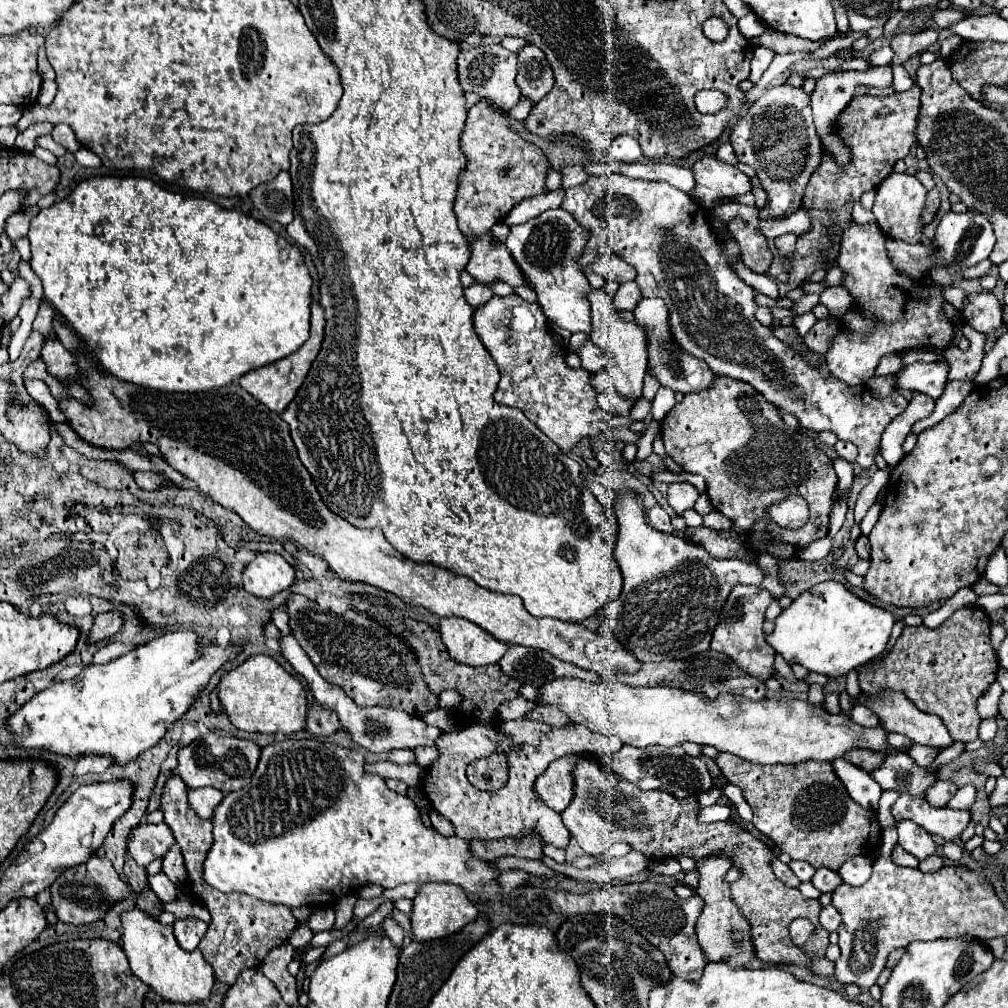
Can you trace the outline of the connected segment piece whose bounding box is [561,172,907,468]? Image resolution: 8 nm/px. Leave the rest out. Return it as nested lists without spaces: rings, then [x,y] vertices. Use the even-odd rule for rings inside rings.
[[[605,172],[601,176],[589,176],[589,180],[583,182],[581,186],[567,188],[561,208],[567,210],[583,230],[589,232],[589,240],[581,256],[577,258],[581,270],[587,270],[599,256],[607,254],[621,256],[627,264],[631,264],[637,270],[637,284],[643,296],[645,298],[657,296],[665,300],[665,306],[669,310],[671,336],[681,346],[683,352],[705,360],[717,376],[749,382],[773,406],[795,414],[803,428],[815,432],[831,430],[837,434],[839,440],[853,442],[859,448],[857,464],[861,468],[873,466],[873,458],[879,452],[879,440],[889,424],[889,418],[895,418],[899,412],[903,412],[907,400],[895,390],[885,398],[885,402],[877,402],[865,386],[847,386],[835,376],[823,374],[819,368],[809,366],[801,356],[785,352],[785,348],[781,348],[781,340],[777,340],[769,332],[769,328],[759,324],[753,316],[757,308],[753,300],[755,290],[741,282],[729,266],[729,260],[733,256],[739,256],[735,240],[731,236],[719,240],[711,230],[711,222],[707,220],[705,210],[697,208],[697,204],[685,192],[661,180],[655,182],[633,180],[623,174]]]

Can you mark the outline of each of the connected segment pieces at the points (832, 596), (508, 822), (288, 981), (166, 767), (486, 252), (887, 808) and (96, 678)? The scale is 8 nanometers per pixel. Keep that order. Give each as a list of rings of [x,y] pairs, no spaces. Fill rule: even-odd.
[[[821,582],[803,592],[775,620],[775,630],[767,634],[767,644],[779,652],[787,664],[801,664],[809,672],[831,678],[845,676],[849,670],[877,658],[891,636],[895,618],[891,612],[863,602],[839,582]]]
[[[509,720],[501,722],[499,726],[467,726],[457,732],[443,732],[435,748],[439,752],[437,760],[425,768],[425,776],[419,784],[421,794],[433,804],[433,808],[447,818],[455,834],[467,842],[471,840],[501,840],[501,838],[515,838],[521,840],[529,834],[537,834],[541,844],[553,844],[557,848],[567,848],[569,844],[569,830],[565,828],[561,814],[545,806],[539,796],[533,792],[537,776],[545,772],[549,762],[553,762],[566,754],[593,752],[593,754],[607,754],[613,756],[621,750],[623,744],[615,744],[613,736],[597,736],[589,732],[585,726],[581,728],[553,728],[533,720]],[[503,752],[509,760],[509,782],[495,792],[477,790],[465,776],[467,764],[477,758]]]
[[[281,944],[279,948],[273,948],[265,960],[261,962],[261,970],[263,974],[277,986],[277,990],[281,992],[281,998],[293,1006],[297,1004],[297,990],[295,990],[295,978],[287,972],[287,964],[295,958],[293,946],[291,944]]]
[[[177,744],[170,750],[167,758],[161,764],[161,767],[160,767],[161,773],[172,771],[177,767],[177,764],[178,764],[177,753],[178,753],[179,747],[182,747],[182,746]]]
[[[491,230],[485,234],[473,236],[469,242],[471,258],[465,266],[465,270],[483,284],[493,284],[493,282],[505,282],[513,288],[517,286],[527,286],[529,282],[525,280],[525,274],[509,254],[505,244],[497,244]]]
[[[885,790],[881,800],[879,800],[879,824],[883,826],[883,830],[887,830],[891,826],[891,806],[893,802],[899,798],[897,792],[893,790]]]
[[[193,630],[165,632],[107,664],[91,664],[83,668],[75,678],[55,682],[51,688],[37,692],[7,720],[7,724],[13,736],[17,736],[17,746],[47,748],[65,756],[111,754],[117,764],[127,764],[129,760],[137,758],[139,752],[157,744],[173,726],[173,722],[179,720],[189,708],[193,708],[209,678],[225,662],[235,660],[241,654],[243,646],[245,642],[229,642],[225,648],[213,642],[201,644],[201,636]]]

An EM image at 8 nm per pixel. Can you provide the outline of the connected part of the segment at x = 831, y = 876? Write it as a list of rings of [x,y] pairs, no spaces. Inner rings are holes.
[[[821,868],[821,870],[815,872],[815,876],[813,876],[811,882],[813,882],[813,886],[815,886],[817,890],[821,890],[821,892],[833,892],[843,880],[841,880],[841,876],[839,876],[837,872],[827,870],[827,868]]]

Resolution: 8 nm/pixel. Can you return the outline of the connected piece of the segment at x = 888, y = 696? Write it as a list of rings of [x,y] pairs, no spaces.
[[[883,692],[881,698],[861,694],[861,696],[857,698],[857,702],[859,702],[859,704],[869,702],[867,706],[881,718],[881,724],[883,724],[883,728],[885,728],[887,732],[899,732],[899,734],[911,738],[915,744],[923,744],[923,746],[929,746],[929,748],[943,750],[943,748],[949,748],[949,746],[955,742],[955,740],[951,738],[951,734],[947,732],[947,728],[943,726],[943,722],[941,722],[939,716],[921,712],[913,702],[909,702],[905,696],[901,696],[901,692]]]

